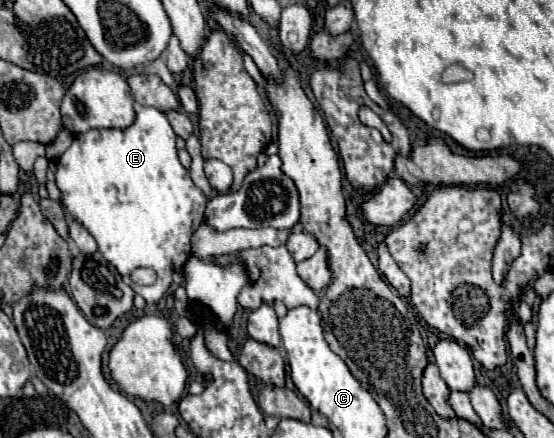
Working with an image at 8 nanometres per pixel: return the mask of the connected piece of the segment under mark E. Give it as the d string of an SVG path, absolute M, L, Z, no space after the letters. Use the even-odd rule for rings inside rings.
M140 107L136 121L128 129L90 129L74 135L72 145L58 159L56 185L62 191L62 203L96 239L100 253L110 265L118 269L122 279L146 299L146 303L158 303L172 285L174 271L180 271L190 257L190 237L204 223L204 209L208 199L192 183L188 171L182 167L176 151L176 133L166 115L154 107ZM138 267L152 267L158 275L150 287L140 287L130 281L130 275Z

